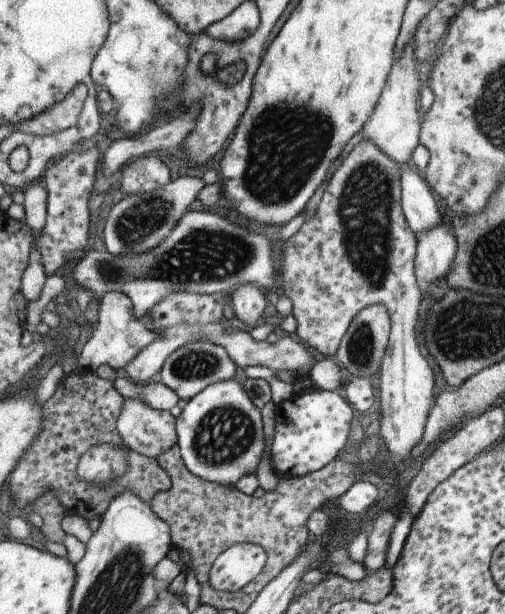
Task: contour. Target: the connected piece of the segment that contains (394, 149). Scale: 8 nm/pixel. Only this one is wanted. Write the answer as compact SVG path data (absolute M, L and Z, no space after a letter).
M413 41L403 49L400 58L392 61L385 85L371 115L362 127L362 139L373 142L387 157L401 165L414 165L413 153L419 147L420 118L418 101L420 89L419 78L415 71Z

